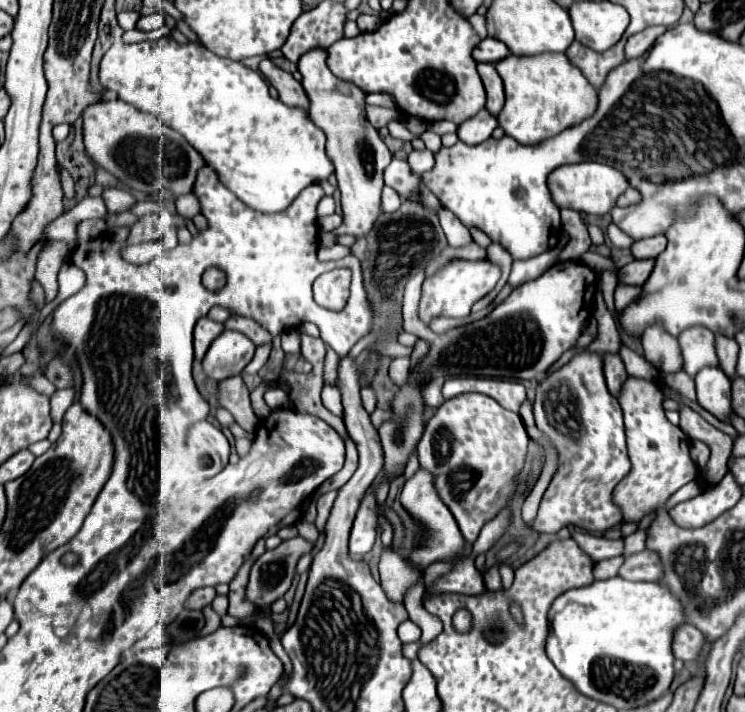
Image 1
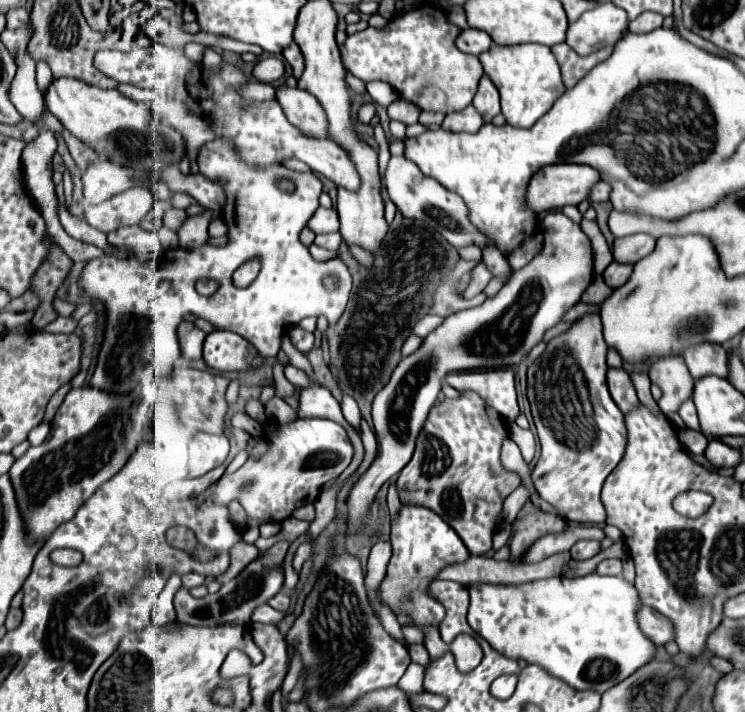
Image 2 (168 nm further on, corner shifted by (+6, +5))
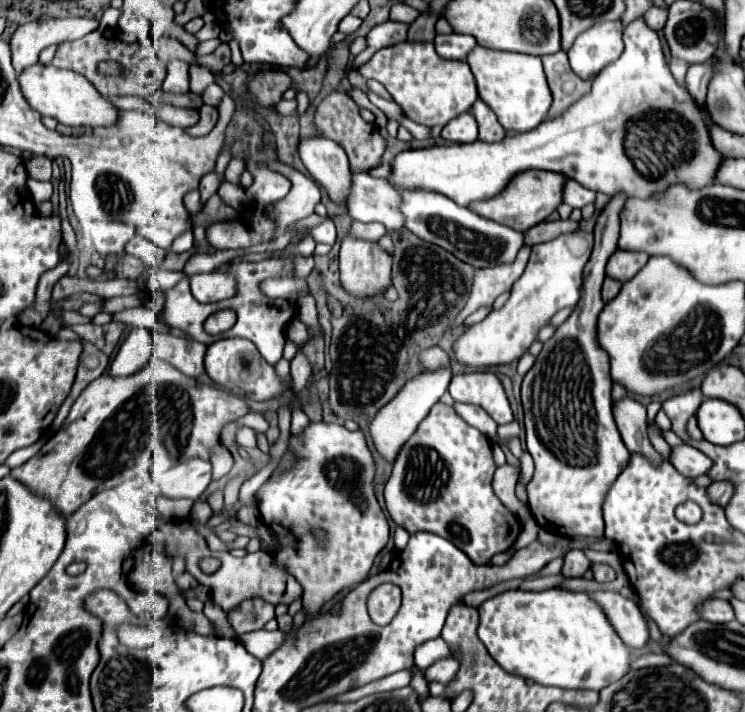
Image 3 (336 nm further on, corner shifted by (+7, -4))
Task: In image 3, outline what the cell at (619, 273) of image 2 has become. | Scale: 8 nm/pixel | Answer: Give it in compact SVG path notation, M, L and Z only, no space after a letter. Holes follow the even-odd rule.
M605 279L605 283L603 283L603 291L601 291L601 297L603 297L603 301L605 303L609 303L617 293L619 293L619 289L621 289L621 283L619 281L615 281L615 279Z

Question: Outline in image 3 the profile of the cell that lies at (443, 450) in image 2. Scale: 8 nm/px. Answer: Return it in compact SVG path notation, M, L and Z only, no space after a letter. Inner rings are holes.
M435 403L427 419L419 423L415 435L411 435L411 439L401 447L393 463L393 473L385 487L387 511L393 517L393 521L405 531L409 533L429 531L439 537L445 537L463 553L467 553L473 563L485 565L491 561L495 553L507 551L515 543L521 531L521 521L517 519L517 515L513 515L493 493L491 487L493 471L495 471L495 461L487 435L467 425L453 407L445 403Z

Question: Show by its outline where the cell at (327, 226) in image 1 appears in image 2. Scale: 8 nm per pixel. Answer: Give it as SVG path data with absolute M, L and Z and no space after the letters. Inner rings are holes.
M318 208L314 216L308 222L308 228L314 234L326 234L326 232L336 232L338 230L338 212L334 208Z

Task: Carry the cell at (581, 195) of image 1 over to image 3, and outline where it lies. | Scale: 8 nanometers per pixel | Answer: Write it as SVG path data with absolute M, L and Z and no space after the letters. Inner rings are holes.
M523 171L515 175L515 179L511 179L511 183L495 199L485 199L483 203L471 203L469 209L485 219L493 219L515 231L527 231L533 225L545 221L561 205L563 185L565 185L565 177L561 173Z

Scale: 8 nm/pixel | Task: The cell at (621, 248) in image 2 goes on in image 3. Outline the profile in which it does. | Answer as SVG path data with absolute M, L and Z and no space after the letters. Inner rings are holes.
M617 249L607 263L607 277L611 279L619 279L621 283L633 279L637 275L637 271L647 263L649 255L647 253L639 253L639 251L621 251Z

